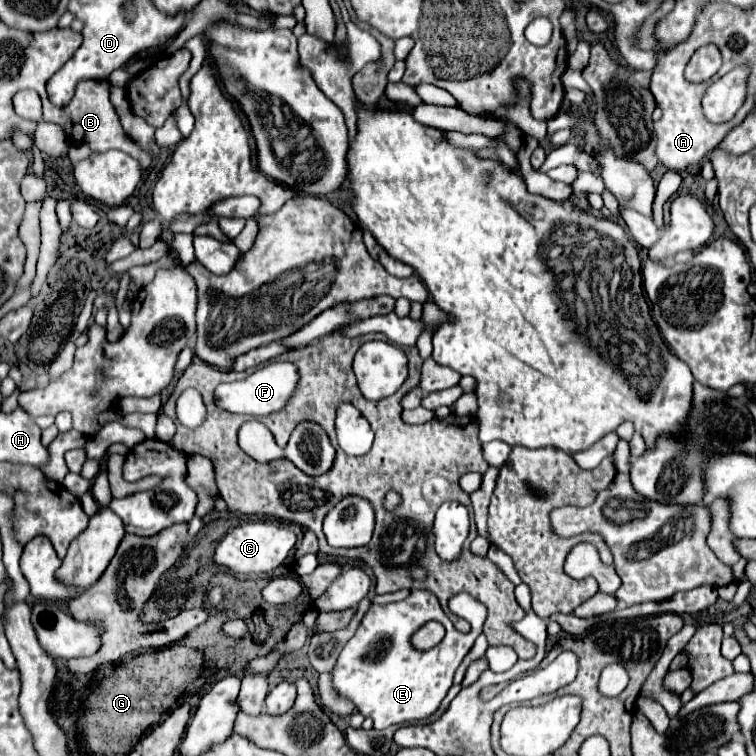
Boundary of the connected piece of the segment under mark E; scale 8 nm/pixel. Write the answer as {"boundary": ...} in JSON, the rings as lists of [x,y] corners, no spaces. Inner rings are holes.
{"boundary":[[[415,589],[405,601],[387,605],[373,603],[363,615],[355,635],[343,647],[335,667],[331,669],[333,689],[341,697],[351,699],[363,717],[371,717],[375,721],[375,729],[429,719],[445,699],[453,685],[455,669],[473,647],[477,635],[482,633],[487,617],[487,608],[464,592],[451,597],[448,607],[469,624],[470,611],[473,611],[469,633],[461,633],[451,625],[435,595]],[[427,621],[443,623],[447,635],[437,647],[419,651],[411,645],[411,635]]]}

